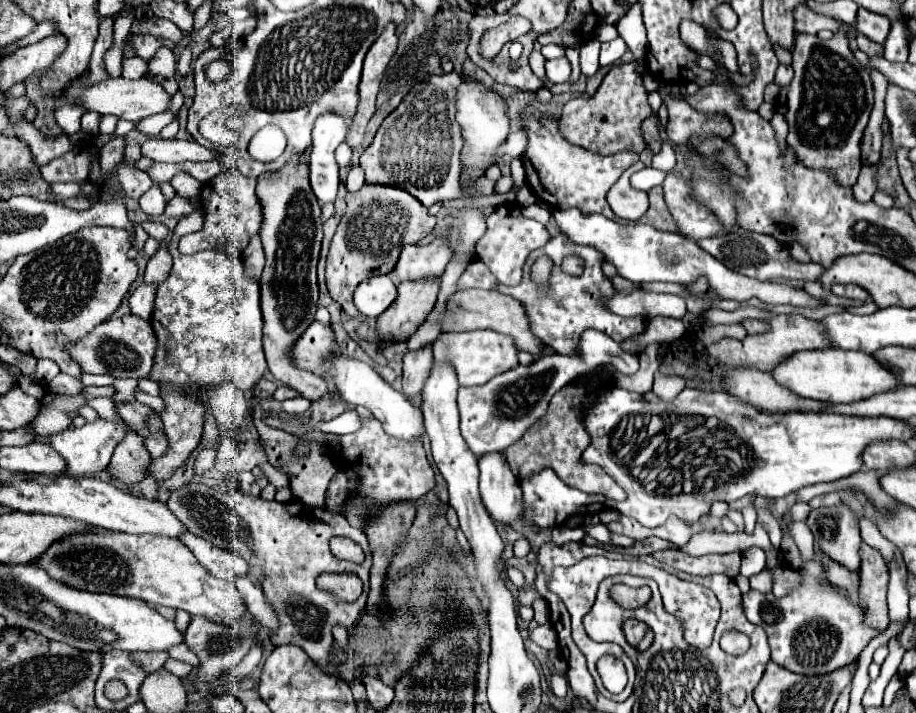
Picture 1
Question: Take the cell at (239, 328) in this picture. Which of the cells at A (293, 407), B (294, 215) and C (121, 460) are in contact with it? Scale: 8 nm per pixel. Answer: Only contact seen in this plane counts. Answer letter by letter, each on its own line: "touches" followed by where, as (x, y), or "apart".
A: apart
B: touches (262, 326)
C: touches (148, 466)

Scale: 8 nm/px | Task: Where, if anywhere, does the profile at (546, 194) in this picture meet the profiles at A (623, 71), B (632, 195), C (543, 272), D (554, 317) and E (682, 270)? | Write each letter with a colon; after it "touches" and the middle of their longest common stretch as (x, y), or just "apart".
A: touches (588, 149)
B: touches (611, 188)
C: apart
D: apart
E: touches (588, 213)

